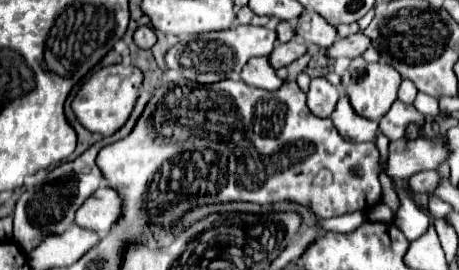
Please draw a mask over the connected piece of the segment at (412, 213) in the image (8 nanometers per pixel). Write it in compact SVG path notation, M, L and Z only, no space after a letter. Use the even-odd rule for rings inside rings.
M398 187L398 195L400 195L400 201L402 201L402 205L400 205L400 209L396 211L396 225L398 225L398 229L406 235L406 239L408 241L414 241L414 239L418 239L420 235L424 235L426 231L428 231L428 227L430 227L430 221L428 221L428 217L426 217L426 213L422 213L420 209L418 209L418 205L416 203L422 203L422 205L426 205L428 203L428 197L426 195L416 195L416 197L410 197L406 191L402 191L400 187Z

